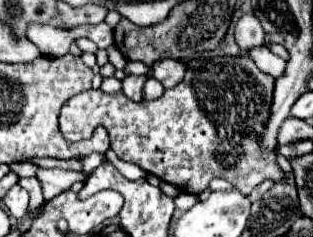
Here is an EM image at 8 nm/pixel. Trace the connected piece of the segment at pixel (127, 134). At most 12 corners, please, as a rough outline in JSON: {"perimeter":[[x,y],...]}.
{"perimeter":[[188,62],[152,102],[88,90],[60,112],[120,160],[200,194],[284,178],[262,154],[274,78]]}

